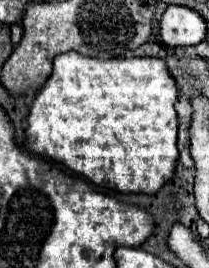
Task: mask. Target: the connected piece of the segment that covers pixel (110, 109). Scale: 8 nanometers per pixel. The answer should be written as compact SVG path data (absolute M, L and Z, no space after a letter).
M69 51L53 61L51 77L33 99L25 127L27 149L63 163L95 185L105 183L105 187L121 193L157 193L175 175L179 159L175 103L177 85L163 59L133 57L101 61Z

